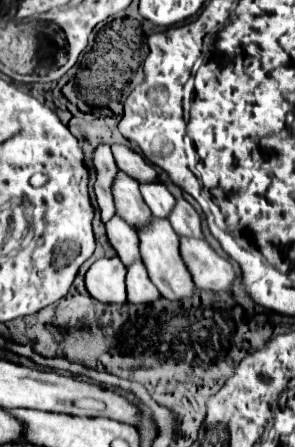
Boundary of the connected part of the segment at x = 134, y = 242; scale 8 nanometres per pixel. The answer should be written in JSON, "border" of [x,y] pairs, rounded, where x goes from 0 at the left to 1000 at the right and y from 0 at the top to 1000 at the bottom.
{"border":[[[386,483],[366,501],[359,501],[359,519],[366,519],[366,537],[380,546],[380,555],[393,559],[400,577],[414,582],[420,595],[447,591],[447,582],[475,582],[475,537],[461,528],[461,519],[407,488]]]}

